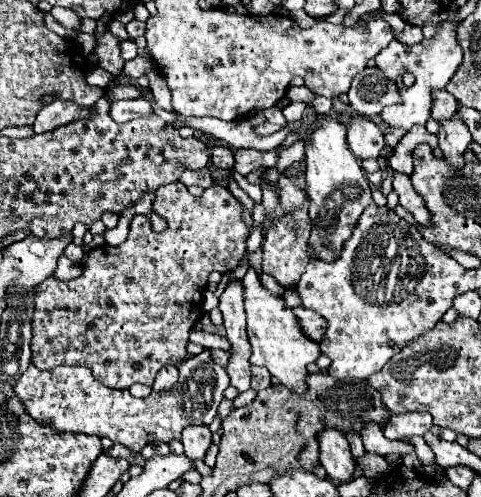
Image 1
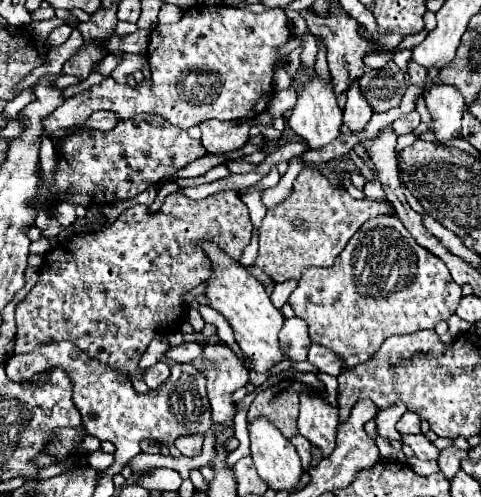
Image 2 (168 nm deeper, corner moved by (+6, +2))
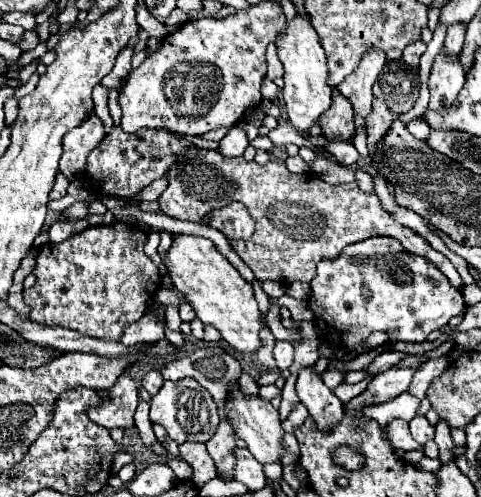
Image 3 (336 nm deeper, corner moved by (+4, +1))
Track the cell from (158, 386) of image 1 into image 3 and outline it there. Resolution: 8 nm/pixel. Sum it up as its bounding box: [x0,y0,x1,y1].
[142,370,164,396]

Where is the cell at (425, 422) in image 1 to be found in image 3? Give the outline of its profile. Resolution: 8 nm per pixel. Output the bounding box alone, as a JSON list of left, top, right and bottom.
[410,416,434,446]

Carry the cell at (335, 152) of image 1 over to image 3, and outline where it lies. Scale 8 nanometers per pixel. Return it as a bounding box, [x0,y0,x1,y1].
[276,12,332,132]

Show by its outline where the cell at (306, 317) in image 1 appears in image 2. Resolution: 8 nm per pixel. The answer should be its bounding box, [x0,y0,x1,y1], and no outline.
[278,317,312,361]

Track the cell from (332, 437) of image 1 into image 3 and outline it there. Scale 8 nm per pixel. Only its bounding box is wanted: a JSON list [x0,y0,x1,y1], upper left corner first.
[296,366,344,432]

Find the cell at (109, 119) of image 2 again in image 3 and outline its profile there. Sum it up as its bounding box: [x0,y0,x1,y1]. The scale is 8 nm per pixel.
[60,114,104,182]

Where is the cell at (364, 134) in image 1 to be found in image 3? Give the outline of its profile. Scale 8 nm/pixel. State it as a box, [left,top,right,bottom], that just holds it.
[338,50,386,118]

